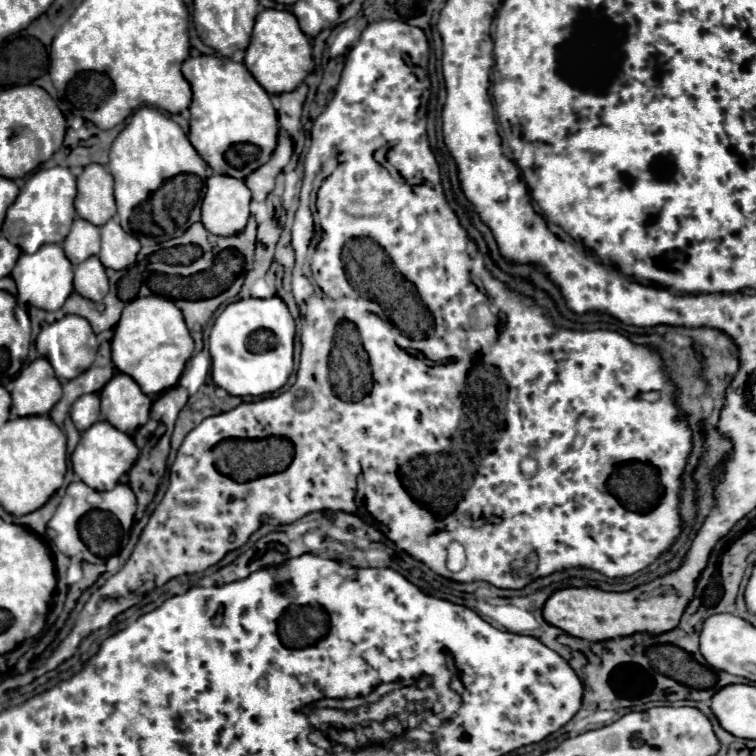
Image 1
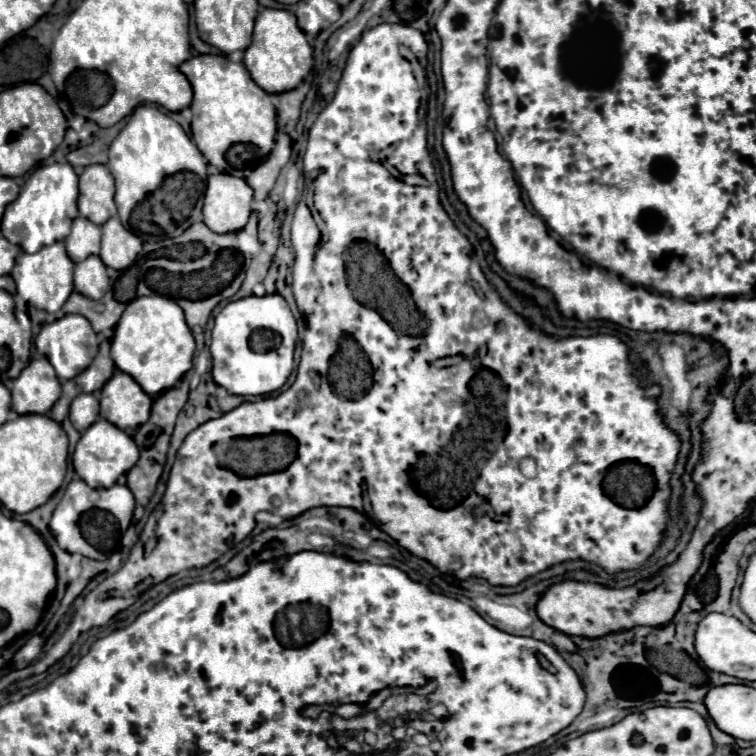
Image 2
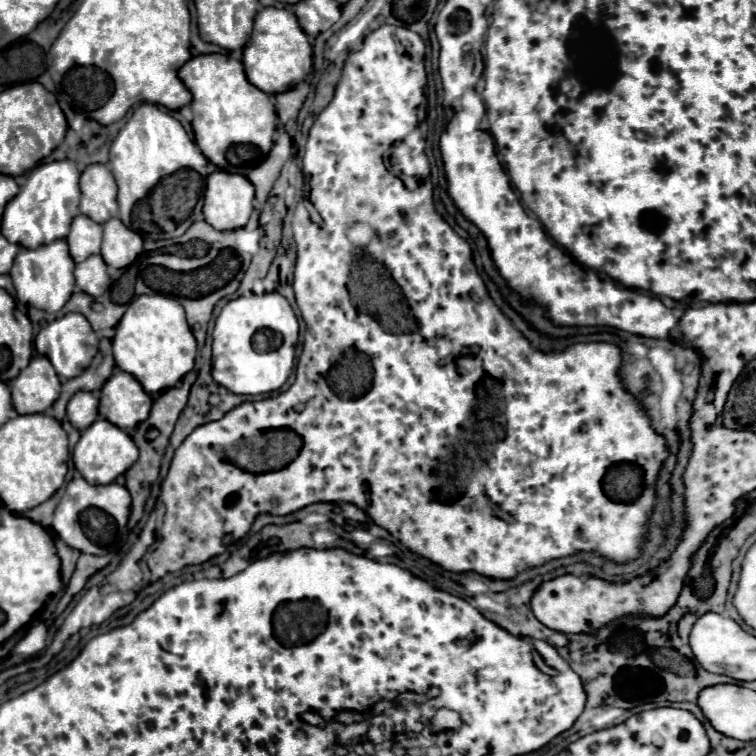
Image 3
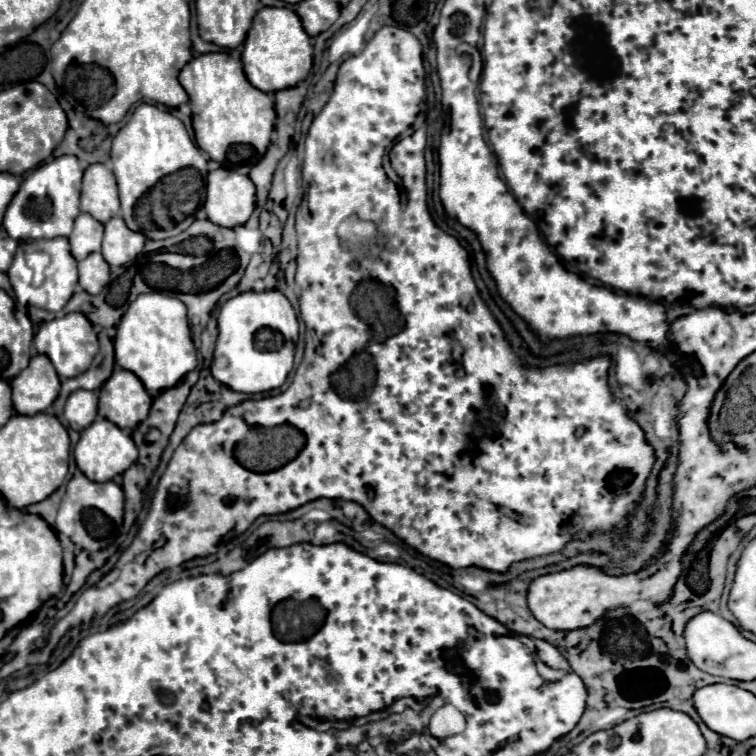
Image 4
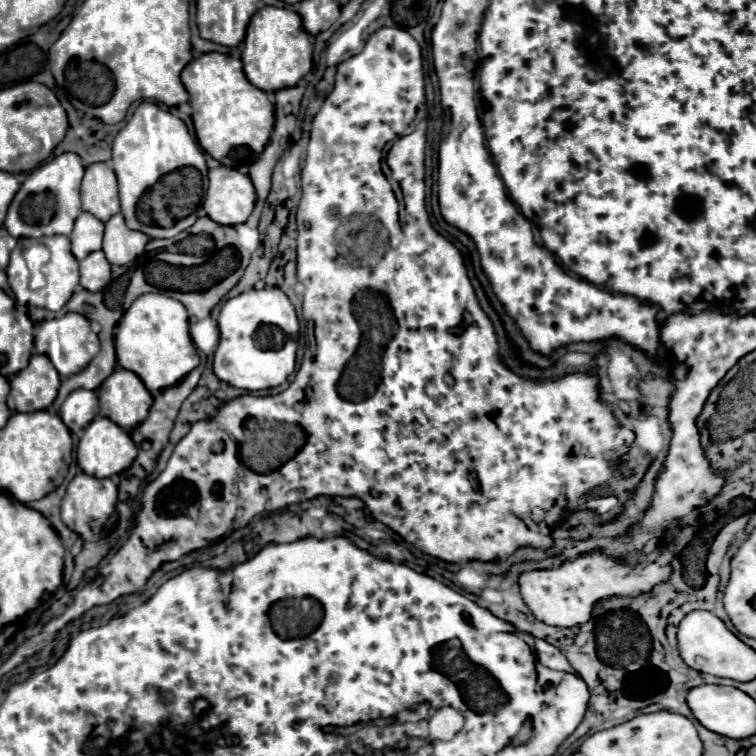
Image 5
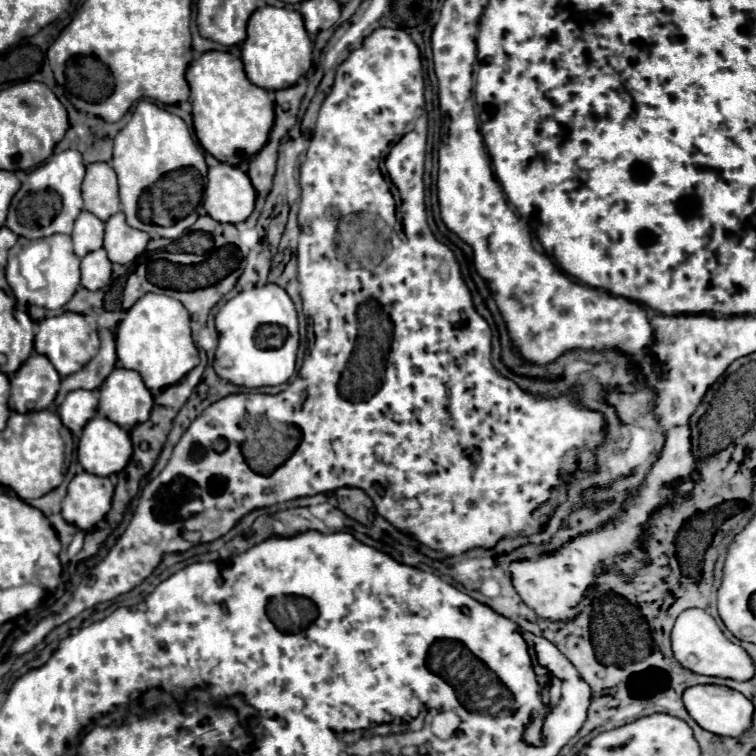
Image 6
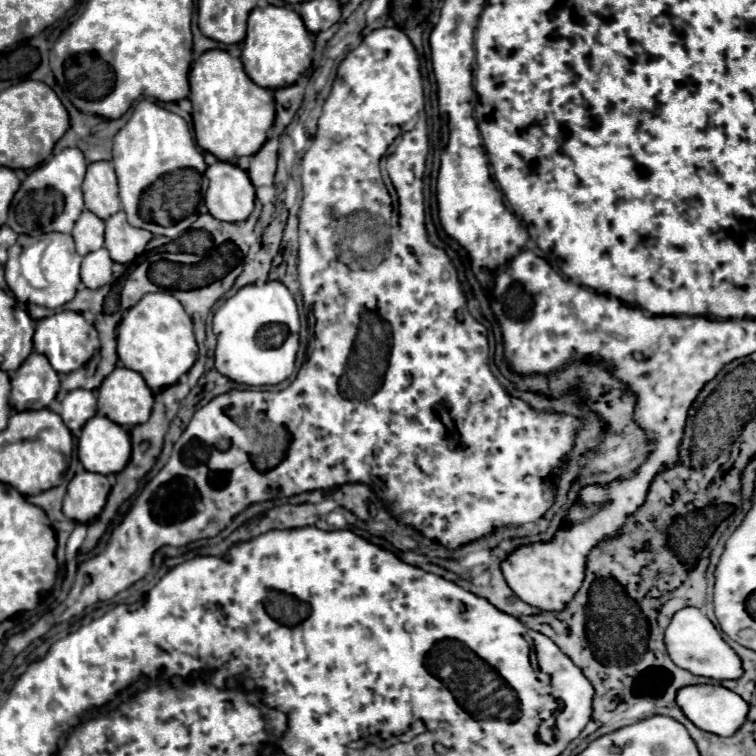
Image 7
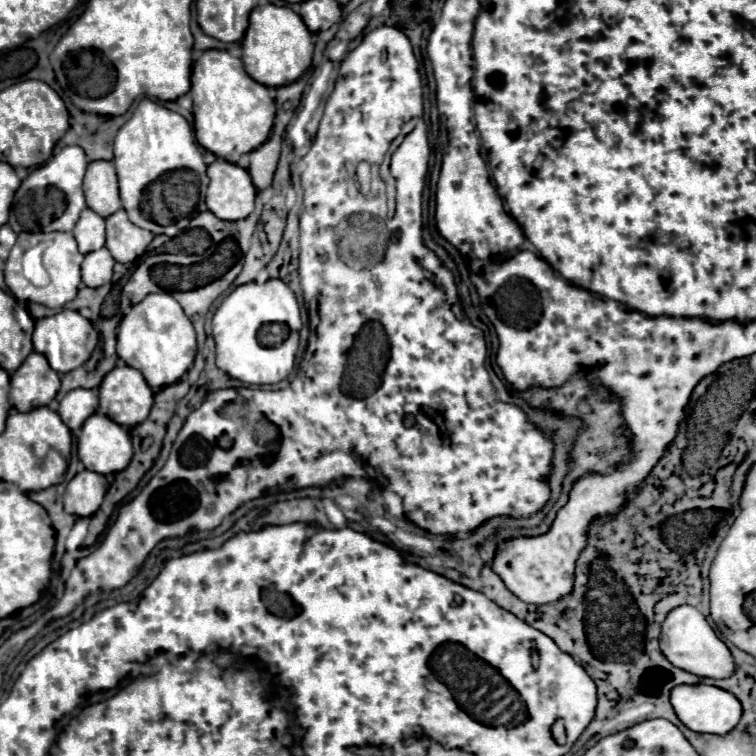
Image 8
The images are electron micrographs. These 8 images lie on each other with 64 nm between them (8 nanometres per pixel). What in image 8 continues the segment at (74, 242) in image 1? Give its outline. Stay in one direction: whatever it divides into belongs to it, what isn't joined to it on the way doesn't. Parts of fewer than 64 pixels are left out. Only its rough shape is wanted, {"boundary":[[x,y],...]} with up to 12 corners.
{"boundary":[[86,208],[72,234],[82,254],[104,246],[104,218]]}

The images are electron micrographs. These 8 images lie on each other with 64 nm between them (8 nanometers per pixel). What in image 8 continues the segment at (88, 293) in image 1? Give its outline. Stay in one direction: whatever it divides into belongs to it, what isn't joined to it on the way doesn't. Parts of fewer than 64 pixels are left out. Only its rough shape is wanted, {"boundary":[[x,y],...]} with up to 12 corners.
{"boundary":[[90,252],[82,262],[82,282],[98,288],[112,282],[112,254]]}

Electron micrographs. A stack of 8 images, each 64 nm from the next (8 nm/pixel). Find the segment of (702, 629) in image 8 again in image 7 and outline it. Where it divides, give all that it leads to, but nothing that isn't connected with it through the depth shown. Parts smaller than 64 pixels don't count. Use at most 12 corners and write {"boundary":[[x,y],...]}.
{"boundary":[[698,608],[674,614],[666,648],[676,666],[740,678],[740,656]]}

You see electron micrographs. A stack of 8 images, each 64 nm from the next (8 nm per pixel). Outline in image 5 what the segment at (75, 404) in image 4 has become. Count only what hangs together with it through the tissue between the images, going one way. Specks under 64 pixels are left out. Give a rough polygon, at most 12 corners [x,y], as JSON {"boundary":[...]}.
{"boundary":[[72,392],[60,418],[76,436],[98,414],[98,396]]}

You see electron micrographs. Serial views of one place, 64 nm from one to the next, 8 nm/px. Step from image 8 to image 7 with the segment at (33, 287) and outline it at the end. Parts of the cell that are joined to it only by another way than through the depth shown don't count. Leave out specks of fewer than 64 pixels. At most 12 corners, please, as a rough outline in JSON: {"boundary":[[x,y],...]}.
{"boundary":[[21,234],[6,282],[18,302],[60,308],[78,290],[71,234]]}

